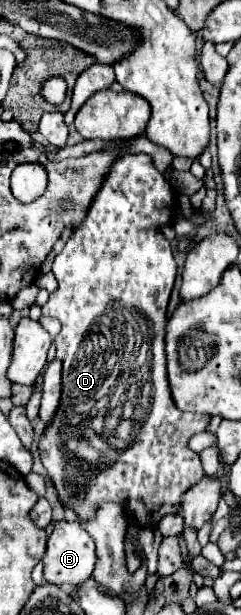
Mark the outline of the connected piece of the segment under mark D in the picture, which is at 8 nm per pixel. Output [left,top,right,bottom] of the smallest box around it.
[39,154,209,528]

